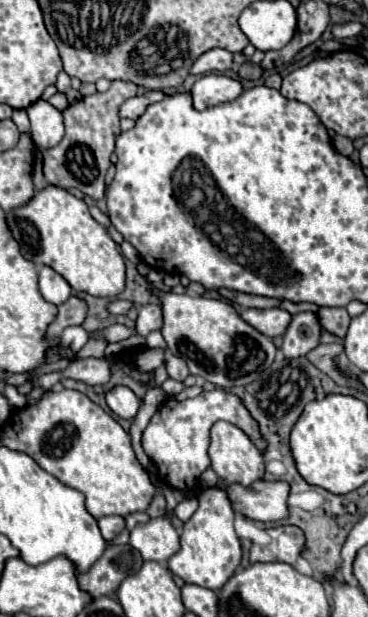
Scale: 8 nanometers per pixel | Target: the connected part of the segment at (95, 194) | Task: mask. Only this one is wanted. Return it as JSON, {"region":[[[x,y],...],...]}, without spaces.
{"region":[[[115,80],[111,88],[103,94],[85,96],[69,108],[63,110],[65,136],[51,150],[37,150],[33,164],[33,184],[37,190],[45,186],[59,188],[79,188],[85,196],[93,200],[101,200],[105,196],[105,172],[109,168],[109,158],[115,148],[115,140],[119,130],[119,106],[137,94],[137,86],[133,82]]]}

